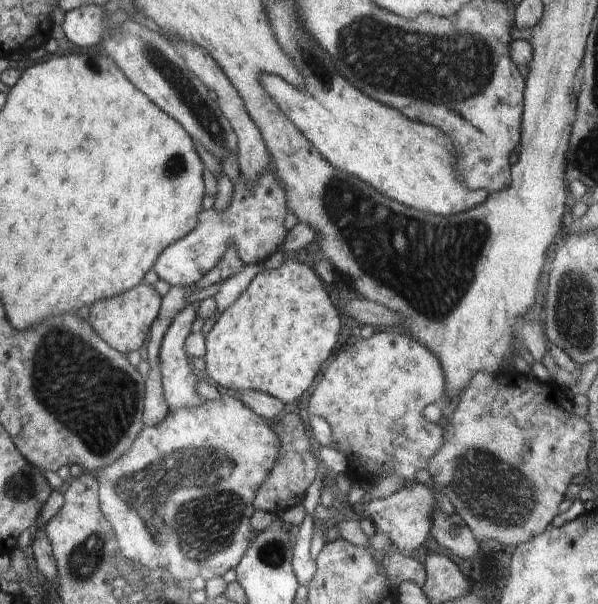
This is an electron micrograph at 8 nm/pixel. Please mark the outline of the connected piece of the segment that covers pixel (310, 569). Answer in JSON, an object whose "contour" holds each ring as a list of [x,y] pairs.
{"contour":[[[306,511],[305,518],[300,524],[299,534],[296,535],[297,543],[292,549],[293,572],[297,577],[297,582],[305,587],[310,584],[316,572],[316,561],[309,553],[314,527],[313,516]]]}

